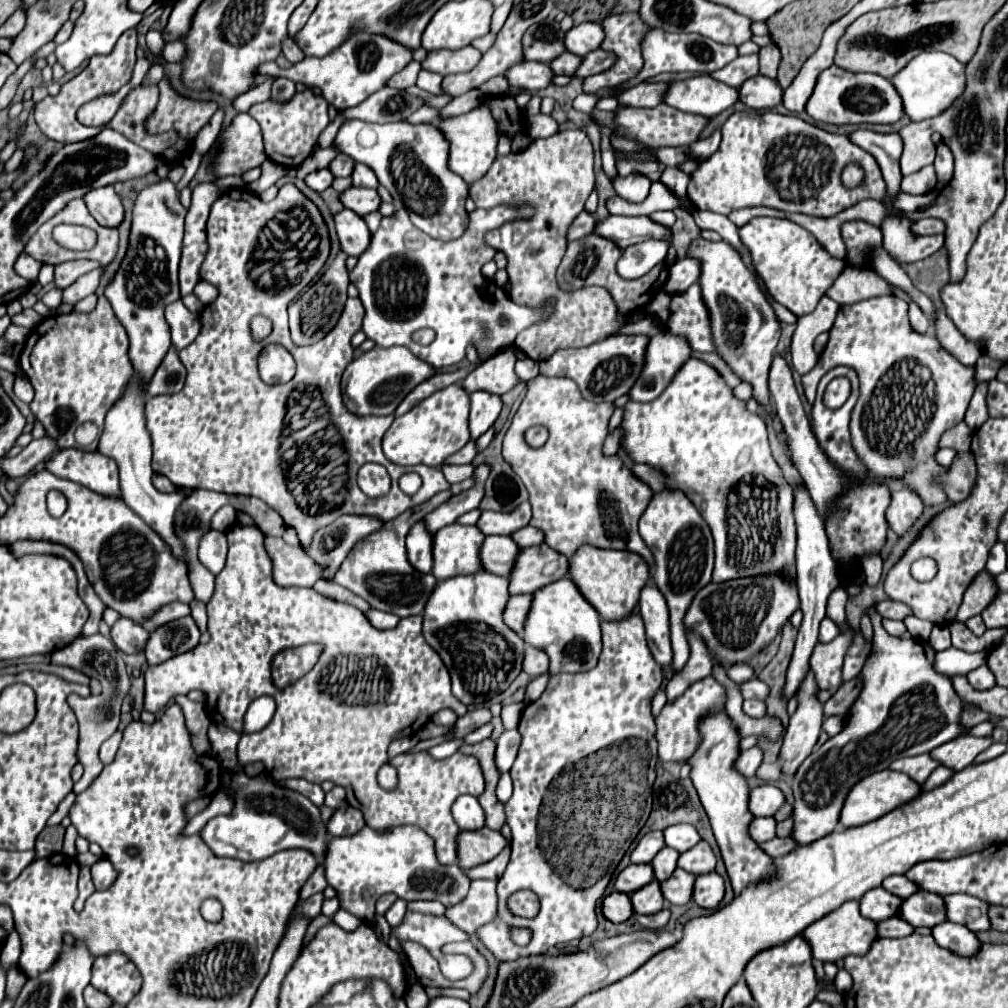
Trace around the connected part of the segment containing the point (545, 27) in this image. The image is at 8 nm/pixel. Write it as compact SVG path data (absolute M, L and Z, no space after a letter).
M546 19L542 23L528 27L522 45L524 45L524 59L540 63L552 63L566 51L564 31L554 19Z

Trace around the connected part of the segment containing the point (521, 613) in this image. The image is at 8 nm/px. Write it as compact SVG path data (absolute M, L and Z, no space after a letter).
M512 595L508 599L504 621L514 631L524 631L524 619L528 617L528 607L532 607L532 595Z

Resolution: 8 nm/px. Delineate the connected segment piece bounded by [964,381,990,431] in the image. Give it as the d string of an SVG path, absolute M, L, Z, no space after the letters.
M982 381L976 385L976 391L974 391L974 397L970 401L970 407L966 411L966 417L964 417L964 423L976 431L984 421L988 421L988 407L986 407L986 395L988 395L988 381Z

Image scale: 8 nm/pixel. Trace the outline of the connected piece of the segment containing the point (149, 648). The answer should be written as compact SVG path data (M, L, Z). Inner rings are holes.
M190 615L184 619L176 619L172 623L166 623L158 627L146 643L144 653L146 653L148 665L158 665L158 663L164 663L166 659L172 659L174 655L186 653L194 649L198 641L200 641L200 629Z

